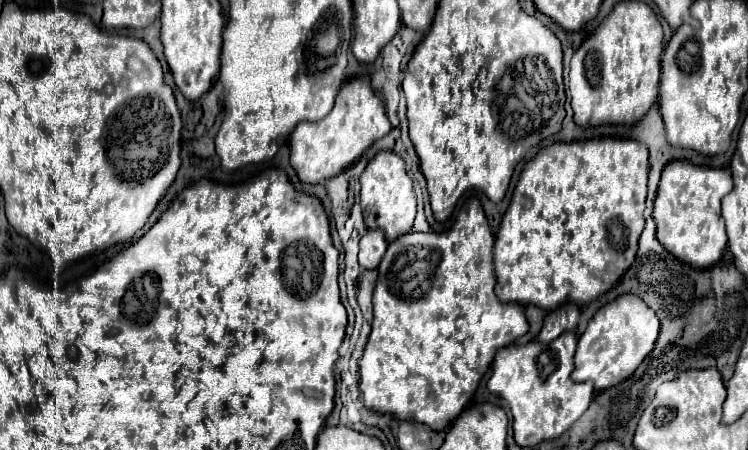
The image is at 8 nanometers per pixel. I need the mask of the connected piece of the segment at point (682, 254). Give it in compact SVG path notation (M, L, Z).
M670 161L660 177L658 195L654 201L654 221L658 241L676 259L704 269L720 261L726 249L726 229L720 215L720 201L732 191L732 175L726 169L700 167L688 161Z

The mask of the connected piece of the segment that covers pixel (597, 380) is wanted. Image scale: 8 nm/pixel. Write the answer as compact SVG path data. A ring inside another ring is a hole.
M620 295L612 303L600 307L596 315L590 319L588 329L578 341L578 349L574 355L574 381L592 381L596 391L604 391L608 387L618 385L628 379L638 365L652 353L654 343L658 339L660 321L656 313L636 299L636 295Z

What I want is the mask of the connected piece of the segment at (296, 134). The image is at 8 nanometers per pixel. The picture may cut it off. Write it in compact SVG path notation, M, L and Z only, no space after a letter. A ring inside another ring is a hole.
M368 75L348 79L334 101L332 111L320 121L300 121L290 135L290 165L304 183L320 183L348 169L374 141L390 133L384 101L372 89Z

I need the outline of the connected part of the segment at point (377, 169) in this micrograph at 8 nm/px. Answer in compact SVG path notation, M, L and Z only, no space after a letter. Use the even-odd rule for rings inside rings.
M394 151L376 153L374 159L370 159L364 173L360 175L360 185L362 185L360 191L362 211L368 229L384 231L388 241L394 241L400 235L412 231L412 223L416 217L416 195L414 195L412 179L404 169L404 161Z

